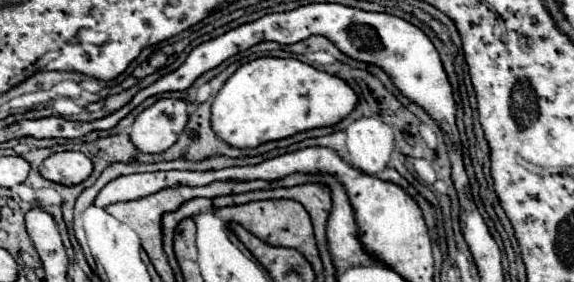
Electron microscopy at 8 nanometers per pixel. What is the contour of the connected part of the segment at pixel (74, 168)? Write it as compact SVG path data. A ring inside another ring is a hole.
M80 151L54 153L40 165L40 175L52 183L78 185L92 173L92 161Z

